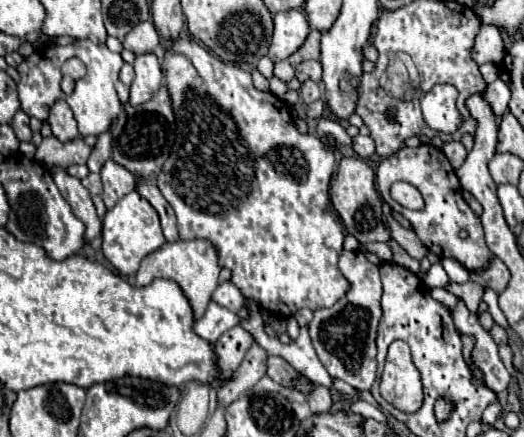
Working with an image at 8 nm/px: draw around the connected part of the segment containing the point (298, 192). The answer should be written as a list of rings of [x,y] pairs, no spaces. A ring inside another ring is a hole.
[[[191,39],[173,41],[171,49],[165,51],[163,71],[167,77],[167,89],[169,89],[171,105],[175,111],[177,129],[175,129],[175,143],[173,143],[171,155],[165,161],[165,165],[157,177],[157,187],[161,189],[161,193],[169,201],[169,205],[175,209],[177,225],[179,225],[179,239],[183,239],[183,241],[187,241],[187,239],[209,239],[219,251],[219,265],[231,269],[231,273],[233,273],[231,281],[239,287],[239,291],[247,299],[253,299],[265,311],[275,313],[277,317],[291,317],[291,315],[295,315],[295,311],[299,311],[303,307],[307,307],[311,311],[317,311],[321,307],[331,307],[349,289],[349,281],[341,275],[341,271],[337,267],[337,259],[339,259],[339,253],[343,249],[343,237],[345,235],[343,235],[341,221],[329,203],[329,181],[331,181],[331,175],[335,169],[335,157],[333,157],[331,147],[325,145],[315,135],[299,133],[293,125],[291,109],[287,107],[285,101],[275,97],[273,93],[263,93],[263,91],[255,89],[249,71],[245,71],[237,65],[231,65],[231,63],[223,63],[217,55],[207,51],[197,41],[191,41]]]

